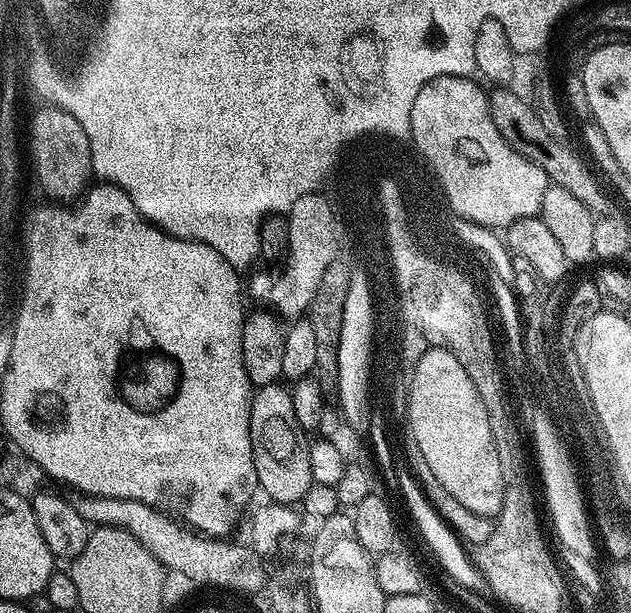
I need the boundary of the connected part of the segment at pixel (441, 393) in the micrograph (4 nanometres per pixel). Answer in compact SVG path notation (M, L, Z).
M446 348L429 349L420 358L412 378L409 401L411 432L416 438L420 454L424 454L424 459L428 462L428 470L448 490L448 494L456 498L462 508L485 518L494 518L501 513L506 493L505 475L500 472L500 444L494 441L494 428L490 425L490 419L492 420L491 413L487 411L472 378L468 378L467 371L453 352Z

